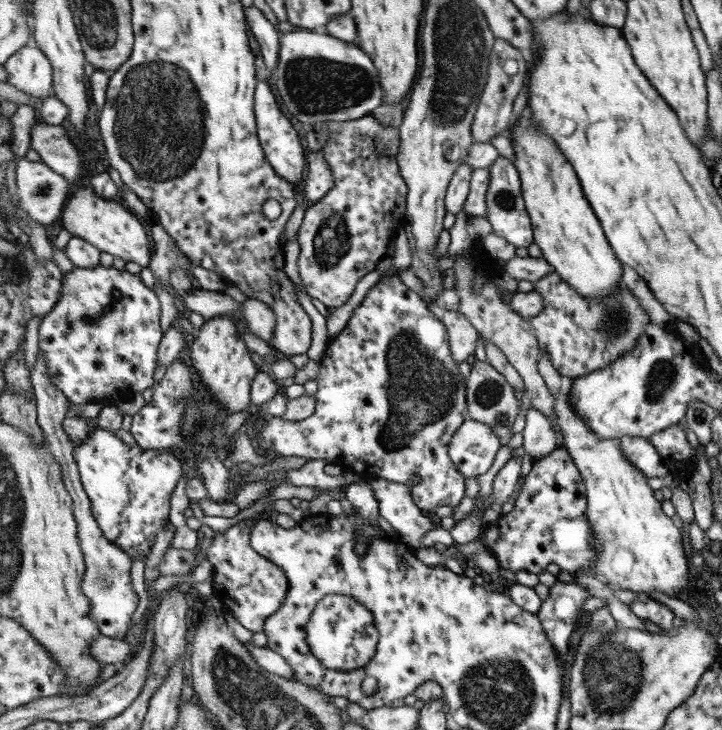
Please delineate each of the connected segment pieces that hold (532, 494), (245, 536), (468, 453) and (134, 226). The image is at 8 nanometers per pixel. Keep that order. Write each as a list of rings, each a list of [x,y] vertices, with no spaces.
[[[556,448],[549,456],[533,460],[513,510],[500,515],[493,524],[484,525],[482,539],[497,559],[499,567],[513,573],[525,571],[538,576],[547,572],[547,566],[555,562],[561,570],[567,570],[573,576],[585,570],[597,575],[598,542],[588,519],[588,492],[584,476],[566,448]]]
[[[242,519],[225,531],[215,531],[211,545],[200,550],[200,554],[215,568],[213,595],[245,629],[253,633],[261,632],[267,618],[281,610],[289,592],[289,578],[285,570],[251,548],[253,529],[257,523],[254,519]]]
[[[472,418],[453,435],[450,457],[463,476],[477,478],[489,472],[503,442],[488,424]]]
[[[80,186],[64,208],[62,226],[73,236],[84,238],[100,251],[118,256],[126,262],[136,262],[141,267],[149,267],[154,245],[151,234],[141,218],[135,215],[120,200],[100,198],[92,186]]]

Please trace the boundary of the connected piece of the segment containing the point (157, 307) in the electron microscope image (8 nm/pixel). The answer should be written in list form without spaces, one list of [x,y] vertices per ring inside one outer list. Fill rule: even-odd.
[[[74,267],[71,272],[65,273],[62,298],[56,304],[51,312],[48,312],[42,318],[42,323],[39,329],[39,349],[45,354],[48,369],[52,381],[65,393],[65,396],[72,401],[72,404],[89,404],[90,402],[108,401],[108,404],[117,404],[123,398],[127,398],[130,394],[135,392],[143,392],[147,388],[154,388],[155,384],[155,370],[159,364],[159,355],[161,341],[164,339],[165,329],[162,327],[162,304],[160,296],[155,289],[145,286],[145,282],[141,280],[139,273],[131,274],[129,270],[124,268],[118,270],[113,267],[95,267],[95,268],[79,268]]]

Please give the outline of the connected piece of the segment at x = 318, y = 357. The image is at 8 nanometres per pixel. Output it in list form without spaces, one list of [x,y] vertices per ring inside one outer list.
[[[296,286],[296,291],[298,292],[301,304],[312,317],[314,326],[312,348],[307,355],[308,358],[320,364],[327,352],[328,342],[332,339],[332,337],[327,334],[327,317],[315,306],[312,301],[313,298],[305,293],[305,290]]]

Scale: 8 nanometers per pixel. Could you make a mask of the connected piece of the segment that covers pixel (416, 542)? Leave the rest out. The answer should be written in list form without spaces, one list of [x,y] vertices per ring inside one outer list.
[[[375,479],[369,483],[380,501],[382,517],[399,532],[397,540],[400,544],[421,549],[425,534],[439,527],[437,520],[415,504],[409,485],[385,479]]]

